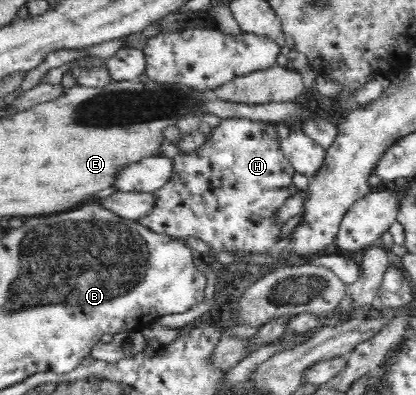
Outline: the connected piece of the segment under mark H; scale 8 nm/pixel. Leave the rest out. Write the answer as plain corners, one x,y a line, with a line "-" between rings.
231,117
222,119
207,136
205,144
195,152
181,152
172,160
173,176
166,185
157,189
154,207
150,213
137,220
139,224
152,232
168,235
185,241
188,237
197,237
218,251
245,251
265,255
279,241
281,227
285,222
277,220
277,211
298,189
293,184
294,169
281,150
281,137
277,137
277,124
270,121

